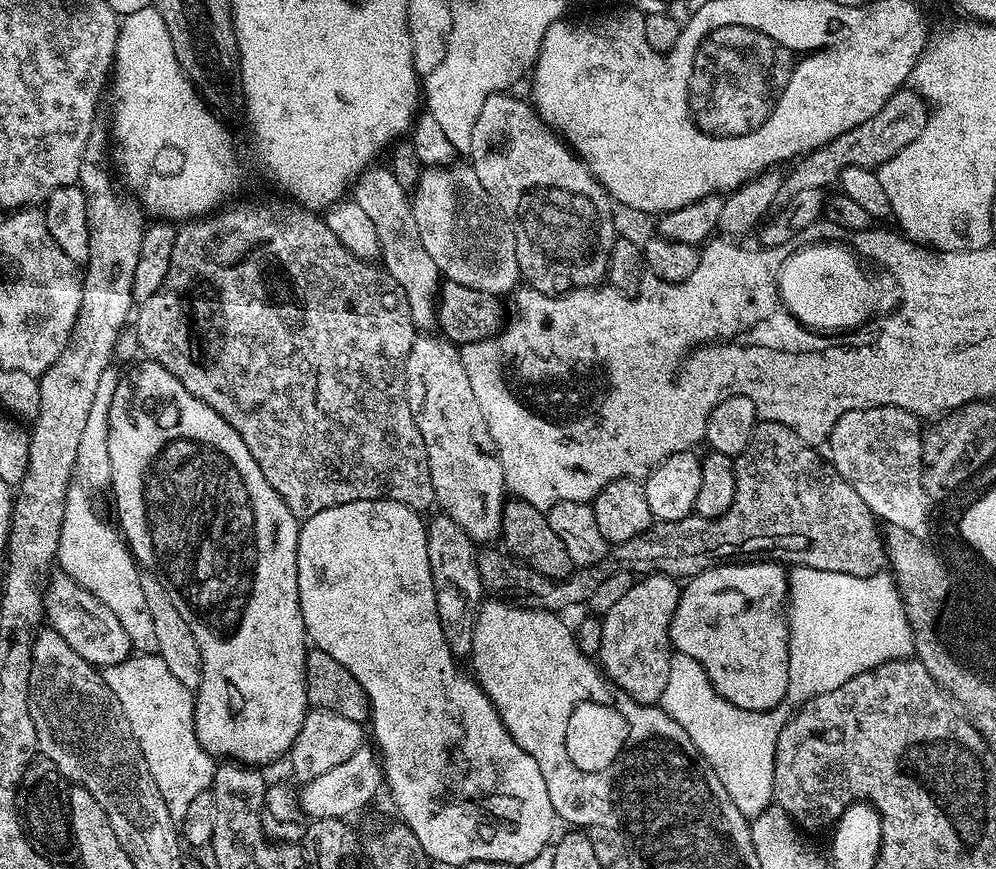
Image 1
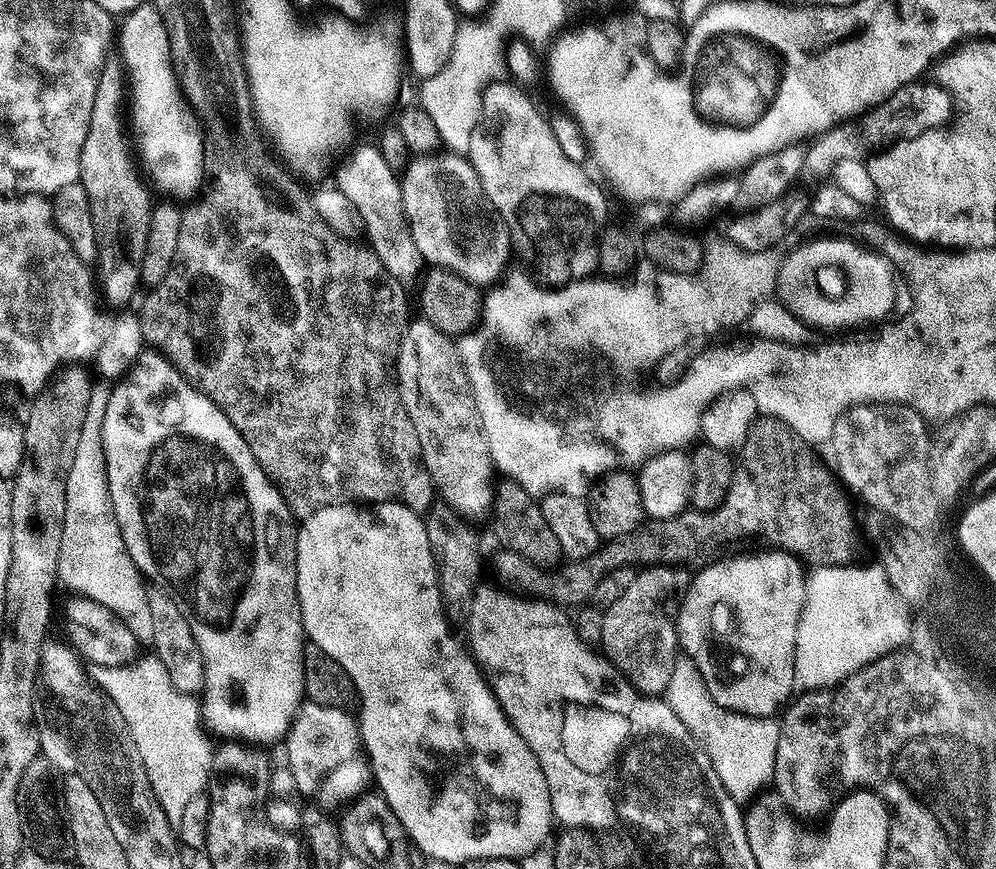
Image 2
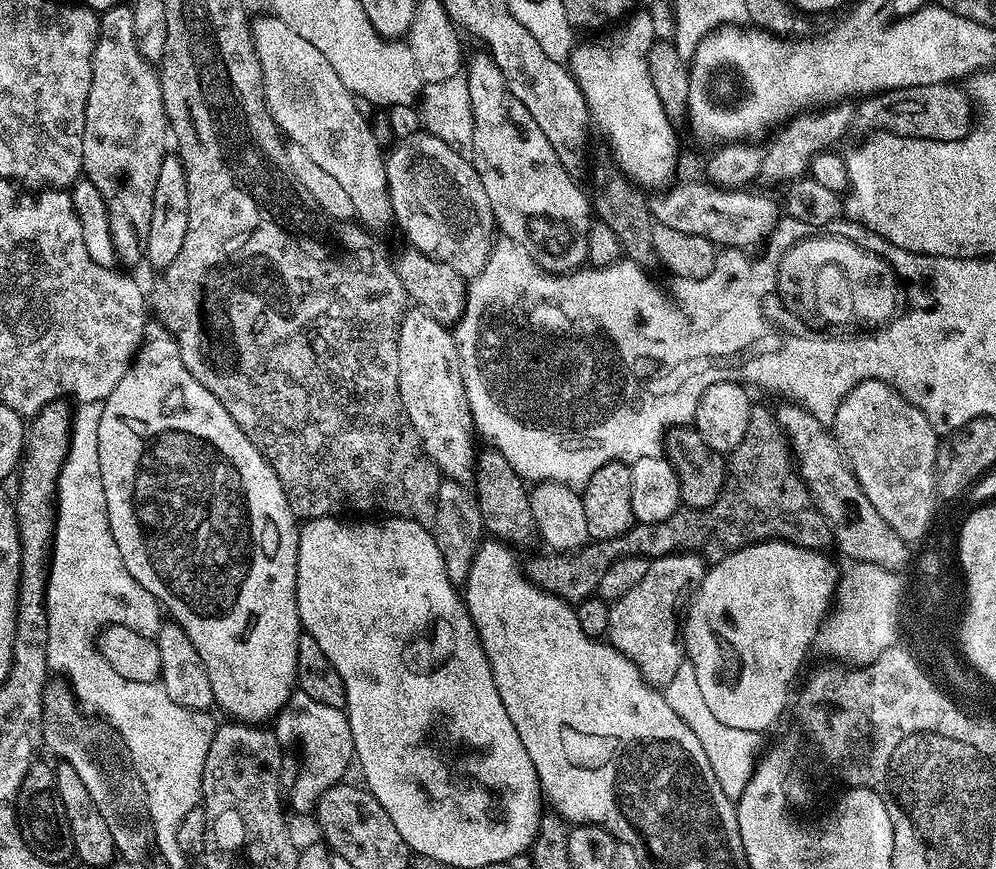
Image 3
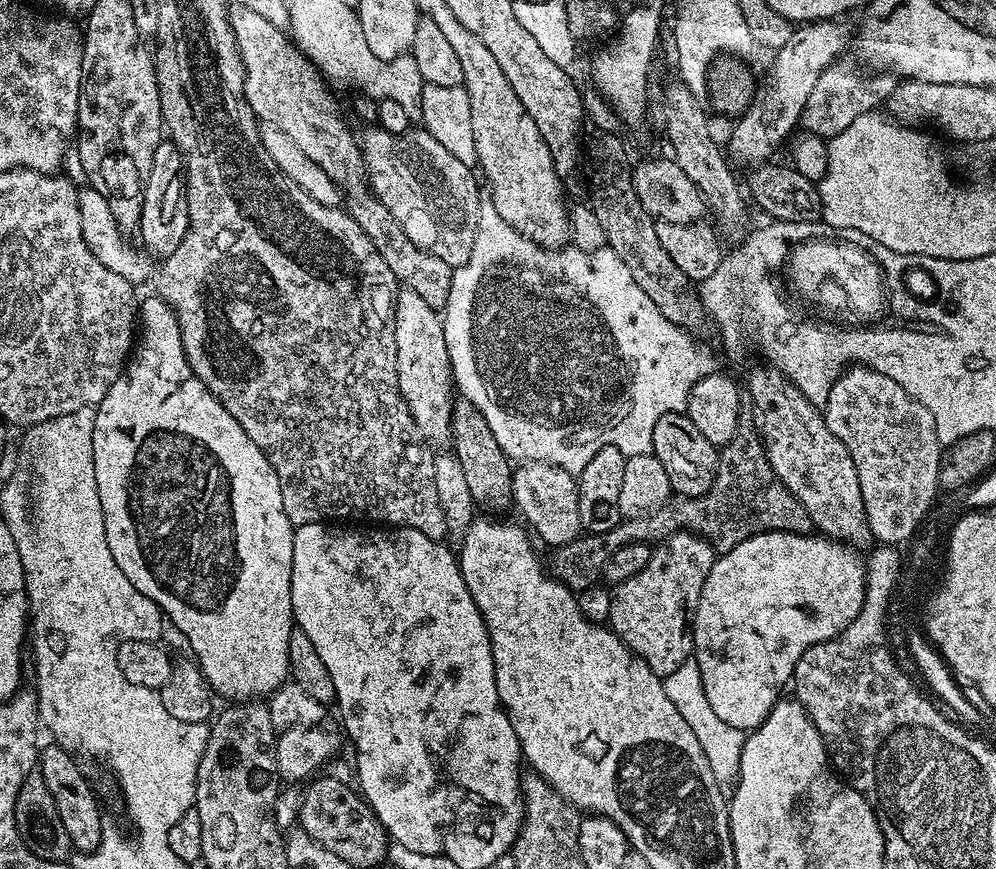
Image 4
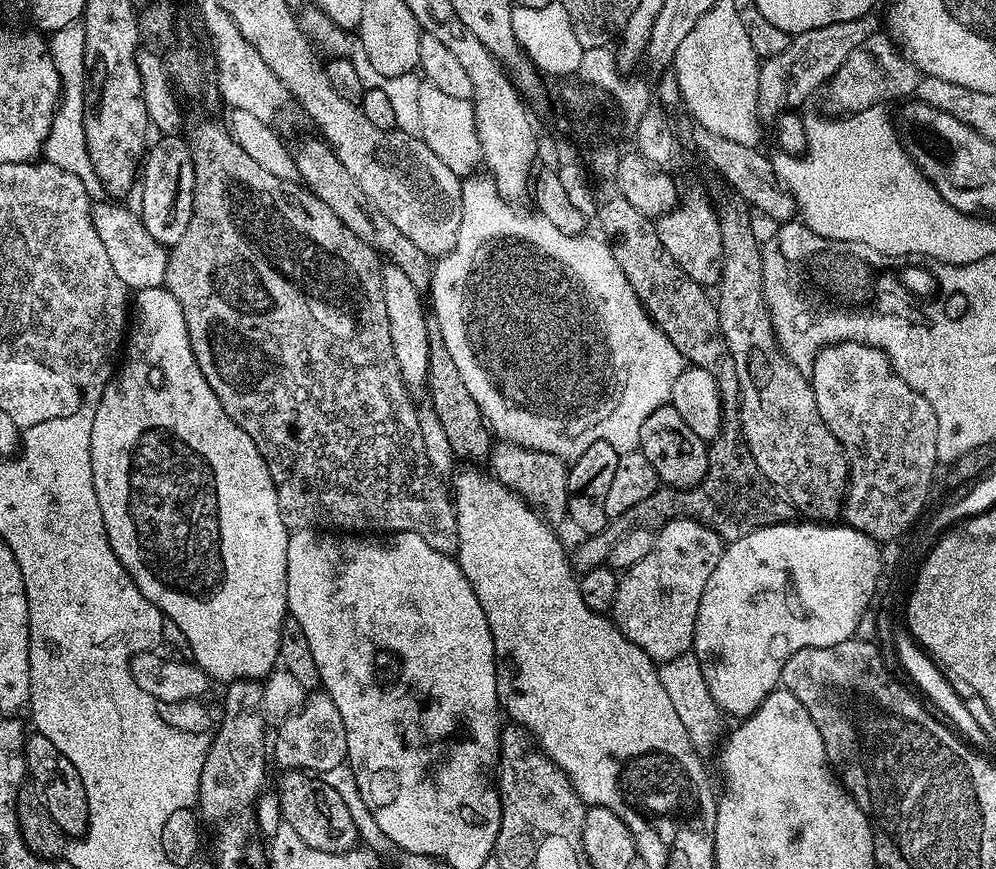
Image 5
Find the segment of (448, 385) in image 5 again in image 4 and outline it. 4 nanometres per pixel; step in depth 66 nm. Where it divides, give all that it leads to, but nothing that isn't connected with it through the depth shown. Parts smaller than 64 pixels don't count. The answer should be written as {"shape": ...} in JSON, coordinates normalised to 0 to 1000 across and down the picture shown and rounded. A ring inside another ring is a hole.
{"shape":[[[465,458],[459,459],[454,467],[454,495],[452,512],[464,536],[464,545],[468,545],[468,559],[472,559],[472,568],[479,581],[491,585],[491,590],[502,591],[505,585],[514,585],[514,545],[515,535],[512,527],[500,513],[500,504],[488,490],[488,481],[472,461]]]}

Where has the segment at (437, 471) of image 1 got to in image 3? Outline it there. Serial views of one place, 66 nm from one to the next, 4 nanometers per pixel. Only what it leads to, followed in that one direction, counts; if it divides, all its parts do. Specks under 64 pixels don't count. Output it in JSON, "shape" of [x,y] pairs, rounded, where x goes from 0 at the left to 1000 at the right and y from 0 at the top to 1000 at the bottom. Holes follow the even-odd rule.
{"shape":[[[417,352],[407,358],[402,372],[400,384],[400,444],[404,467],[420,499],[422,510],[426,513],[426,520],[433,527],[438,537],[451,552],[459,552],[460,556],[470,559],[475,556],[476,540],[480,514],[474,507],[476,503],[476,489],[474,473],[468,458],[468,444],[464,440],[464,421],[462,409],[458,402],[457,386],[447,374],[442,373],[430,359]]]}

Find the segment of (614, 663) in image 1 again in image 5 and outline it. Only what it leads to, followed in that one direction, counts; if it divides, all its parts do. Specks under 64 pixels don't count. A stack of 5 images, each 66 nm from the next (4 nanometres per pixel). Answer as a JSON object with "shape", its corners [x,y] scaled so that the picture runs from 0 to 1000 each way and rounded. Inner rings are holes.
{"shape":[[[675,598],[662,608],[653,638],[628,655],[619,666],[616,693],[612,701],[612,712],[619,725],[660,765],[673,762],[687,750],[696,749],[695,735],[699,733],[699,708],[705,693],[705,679],[717,651],[721,651],[721,642],[725,642],[728,629],[728,623],[716,608],[700,598]]]}

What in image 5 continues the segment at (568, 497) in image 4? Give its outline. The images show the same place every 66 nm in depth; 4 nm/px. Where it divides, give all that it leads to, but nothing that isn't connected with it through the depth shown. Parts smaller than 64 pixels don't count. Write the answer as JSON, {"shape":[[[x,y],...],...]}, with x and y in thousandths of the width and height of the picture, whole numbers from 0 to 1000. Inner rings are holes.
{"shape":[[[498,509],[494,512],[493,529],[493,547],[503,552],[514,566],[520,567],[547,598],[559,601],[558,598],[565,600],[569,595],[571,535],[562,526],[547,520],[533,520],[519,511]]]}

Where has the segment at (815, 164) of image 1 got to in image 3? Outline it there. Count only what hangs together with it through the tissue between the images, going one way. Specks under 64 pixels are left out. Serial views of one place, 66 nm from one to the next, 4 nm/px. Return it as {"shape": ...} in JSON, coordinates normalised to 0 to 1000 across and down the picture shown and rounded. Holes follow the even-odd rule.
{"shape":[[[956,94],[899,101],[878,108],[866,119],[861,124],[862,142],[864,138],[867,143],[884,143],[885,150],[896,157],[958,163],[970,159],[970,154],[978,146],[977,116],[967,100]]]}

